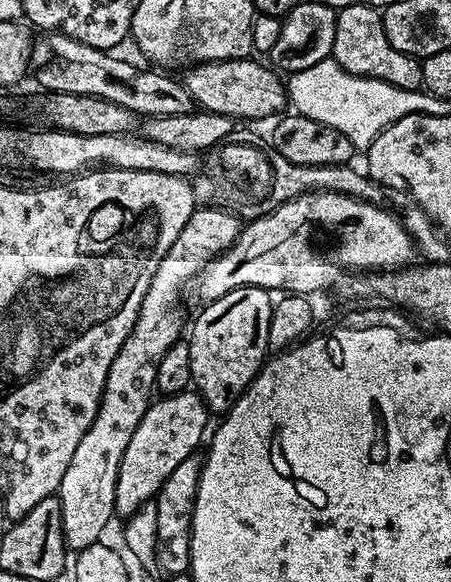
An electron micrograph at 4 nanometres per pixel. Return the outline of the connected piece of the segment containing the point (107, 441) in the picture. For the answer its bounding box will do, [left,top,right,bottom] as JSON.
[56,207,243,551]

